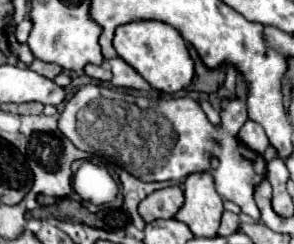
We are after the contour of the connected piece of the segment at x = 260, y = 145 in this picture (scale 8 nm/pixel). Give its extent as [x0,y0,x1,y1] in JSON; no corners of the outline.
[238,120,270,154]

